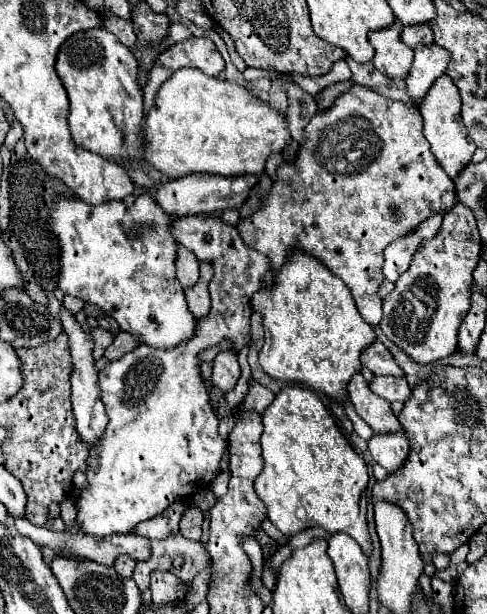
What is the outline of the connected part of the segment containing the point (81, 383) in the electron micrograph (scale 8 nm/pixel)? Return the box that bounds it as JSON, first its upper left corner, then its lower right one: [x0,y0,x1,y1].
[59,307,107,447]

